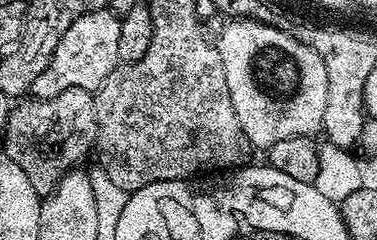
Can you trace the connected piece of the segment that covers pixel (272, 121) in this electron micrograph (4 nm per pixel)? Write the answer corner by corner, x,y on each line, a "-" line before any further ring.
229,18
224,24
218,46
226,73
226,89
230,89
238,125
249,144
267,149
274,141
286,141
286,137
315,136
324,125
322,113
326,113
328,92
322,57
292,34
256,19

